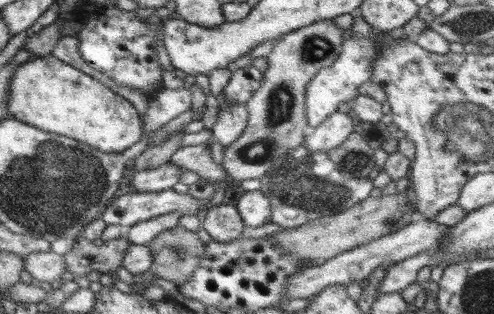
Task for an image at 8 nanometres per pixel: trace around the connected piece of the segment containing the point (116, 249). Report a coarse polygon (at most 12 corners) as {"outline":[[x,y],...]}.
{"outline":[[82,235],[64,255],[66,271],[115,275],[130,241],[96,246]]}

